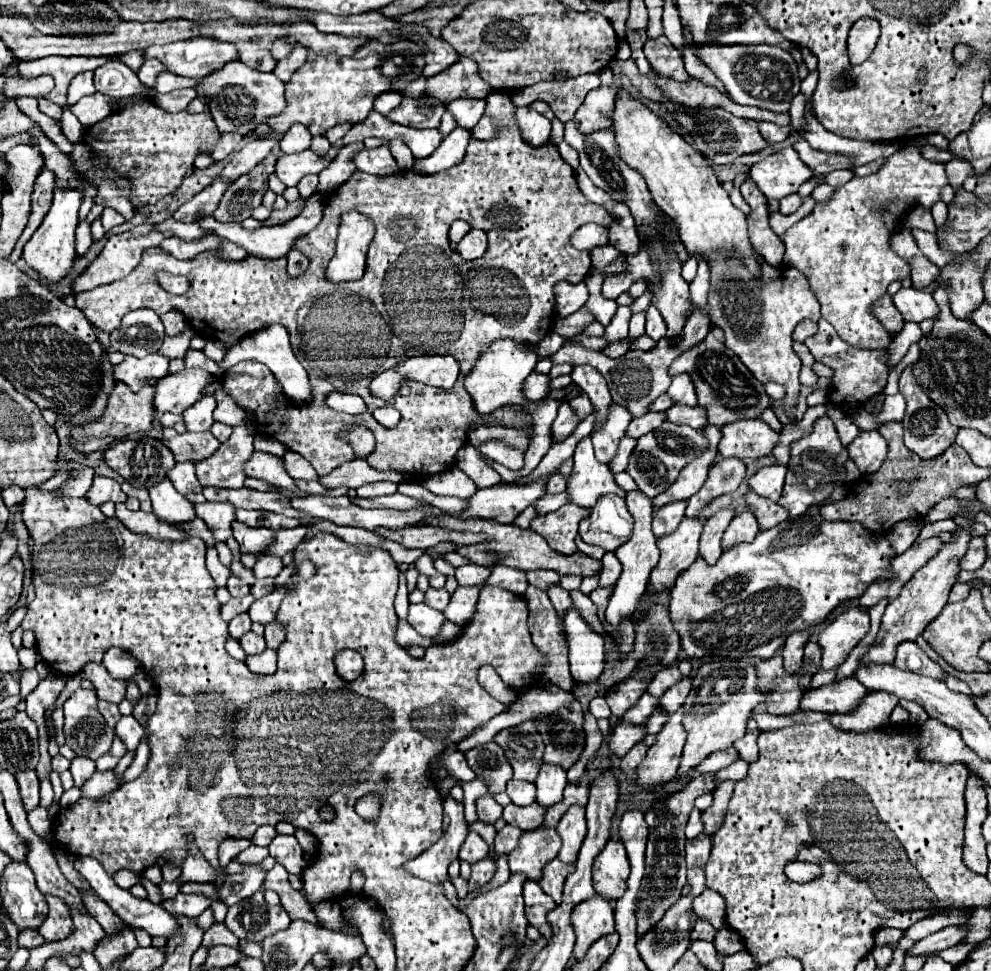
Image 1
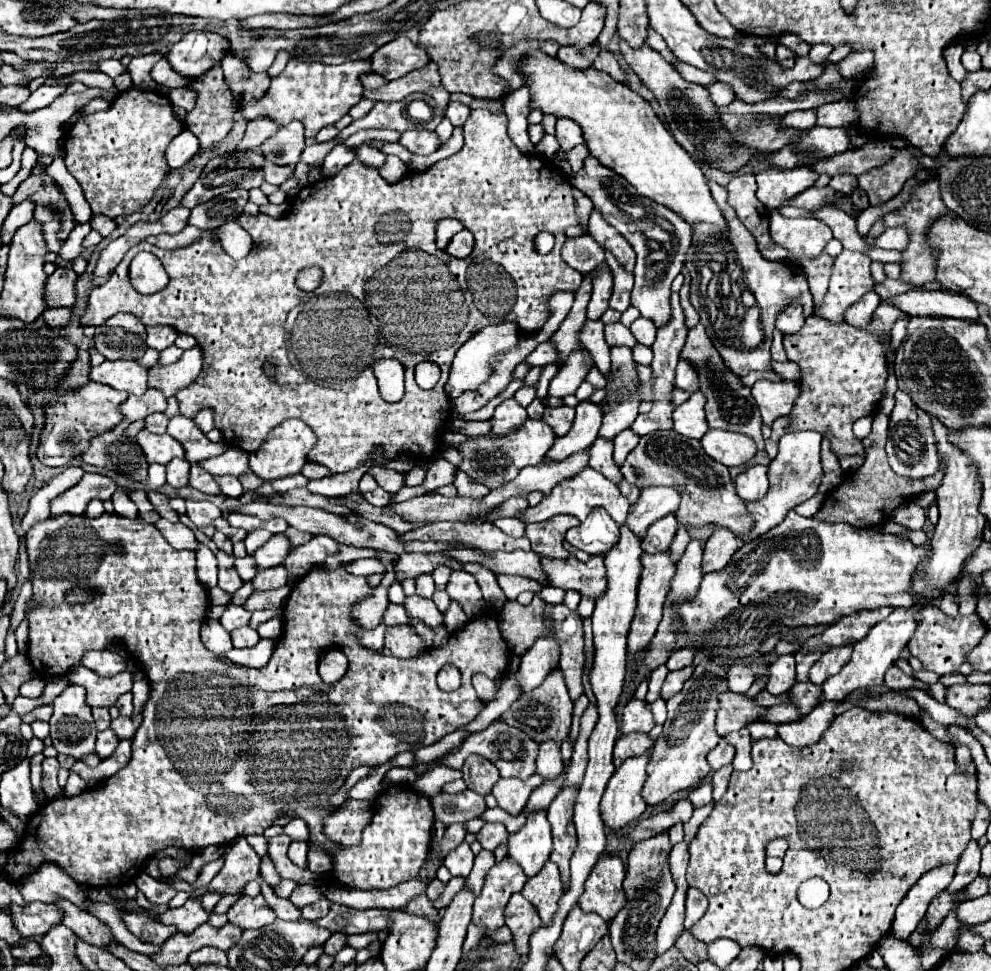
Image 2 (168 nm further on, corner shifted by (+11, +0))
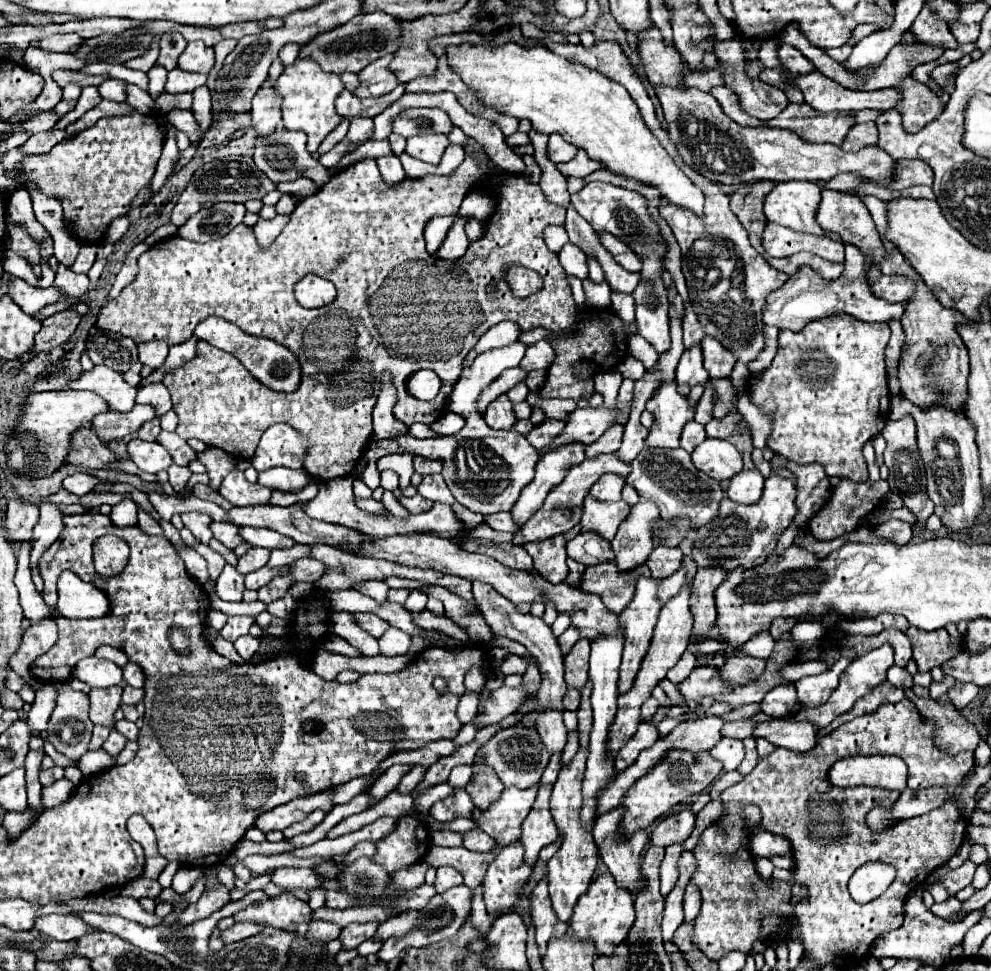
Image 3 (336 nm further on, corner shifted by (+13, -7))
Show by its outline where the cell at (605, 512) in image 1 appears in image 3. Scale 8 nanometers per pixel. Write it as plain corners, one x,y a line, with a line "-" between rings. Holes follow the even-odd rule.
589,531
579,533
575,539
571,539
567,543
567,555
587,567
599,565
601,561
613,561
613,557
615,557
611,553
609,541
605,541
597,533
589,533

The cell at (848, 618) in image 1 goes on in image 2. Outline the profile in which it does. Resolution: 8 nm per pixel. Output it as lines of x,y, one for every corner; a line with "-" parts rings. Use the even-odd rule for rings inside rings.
849,642
849,644
843,644
843,646
833,646
827,652
823,652
821,658
811,666
809,680
813,684
823,684
825,678
837,674
849,662
851,650
853,650
853,644

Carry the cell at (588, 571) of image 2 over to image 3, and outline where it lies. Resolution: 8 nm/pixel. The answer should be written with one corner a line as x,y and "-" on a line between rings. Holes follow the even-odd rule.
601,563
595,567
587,567
581,589
599,595
601,601
619,615
635,595
635,577
651,577
647,565
641,565
627,573
619,573
615,563

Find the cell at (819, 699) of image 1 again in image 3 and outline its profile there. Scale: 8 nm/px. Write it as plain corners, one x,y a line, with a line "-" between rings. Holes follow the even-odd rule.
753,719
725,723
725,725
723,725
723,737
735,737
735,739
753,737
753,729
755,729
755,725
757,725
757,723
755,723

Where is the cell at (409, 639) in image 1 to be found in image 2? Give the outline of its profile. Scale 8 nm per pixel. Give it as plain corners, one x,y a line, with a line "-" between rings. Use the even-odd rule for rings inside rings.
379,624
379,626
377,626
377,628
373,628
373,630
365,630
365,632
361,634
361,642
363,642
365,646
369,646
369,648
375,648
375,650
383,652
383,650
385,650
383,636
385,636
387,628
389,628
389,626

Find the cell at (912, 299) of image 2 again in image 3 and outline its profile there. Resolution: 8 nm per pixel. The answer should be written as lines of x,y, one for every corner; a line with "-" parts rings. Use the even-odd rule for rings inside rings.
845,245
845,269
839,279
827,281
819,277
819,273
815,273
811,267
799,269
799,273
787,279
783,289
777,289
775,293
767,295
767,305
763,307
763,323
775,325
779,329
801,331
807,323
835,315
835,313
849,313
861,321
901,319
905,311
905,303
887,303
877,299
869,291
869,285
865,283
863,267
865,267
865,257
861,255
861,251
853,245

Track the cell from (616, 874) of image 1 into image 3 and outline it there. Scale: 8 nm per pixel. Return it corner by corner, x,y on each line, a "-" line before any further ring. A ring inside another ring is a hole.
605,873
591,883
591,887
587,889
585,895
579,897
579,901
573,909
573,917
571,917
569,927
577,939
593,941
597,955
609,955
611,951
615,951
615,947
621,941
625,941
633,921
635,921
633,895
625,889
619,889
617,883
613,881
613,877
609,873

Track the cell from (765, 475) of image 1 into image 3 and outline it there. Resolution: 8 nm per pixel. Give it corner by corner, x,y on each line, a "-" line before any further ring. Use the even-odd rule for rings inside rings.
757,469
751,471
741,471
737,473
733,479
729,479
727,485
727,497
731,501
749,505
749,503
757,503
761,493
763,493
763,475

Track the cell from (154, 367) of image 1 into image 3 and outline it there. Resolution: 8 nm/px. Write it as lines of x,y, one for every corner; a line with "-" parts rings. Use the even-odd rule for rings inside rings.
95,365
91,371
83,371
79,379
67,385
67,389
89,389
107,401
109,411
129,411
135,405
137,389
123,381
121,373
107,369
105,365

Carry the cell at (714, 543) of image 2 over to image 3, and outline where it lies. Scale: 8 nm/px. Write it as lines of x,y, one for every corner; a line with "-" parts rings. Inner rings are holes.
719,567
711,569
699,569
693,585
691,585
691,613
695,617
695,629
693,639
699,641
709,635
709,631
715,625
715,589
721,585
721,581
727,577
727,573

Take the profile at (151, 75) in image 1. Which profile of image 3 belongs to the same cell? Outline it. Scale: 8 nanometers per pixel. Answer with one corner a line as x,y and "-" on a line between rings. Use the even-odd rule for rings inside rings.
173,69
173,71
169,71
165,89
169,93
191,93
197,87
205,85
205,81
207,81
207,75
203,75
203,73
187,73
183,69

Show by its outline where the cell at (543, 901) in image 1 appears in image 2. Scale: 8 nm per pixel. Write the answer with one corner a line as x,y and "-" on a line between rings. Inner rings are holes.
521,892
513,894
507,908
505,908
505,924
513,932
513,942
519,954
529,954
529,936
533,930
541,926
541,918
537,914
537,908
527,902

